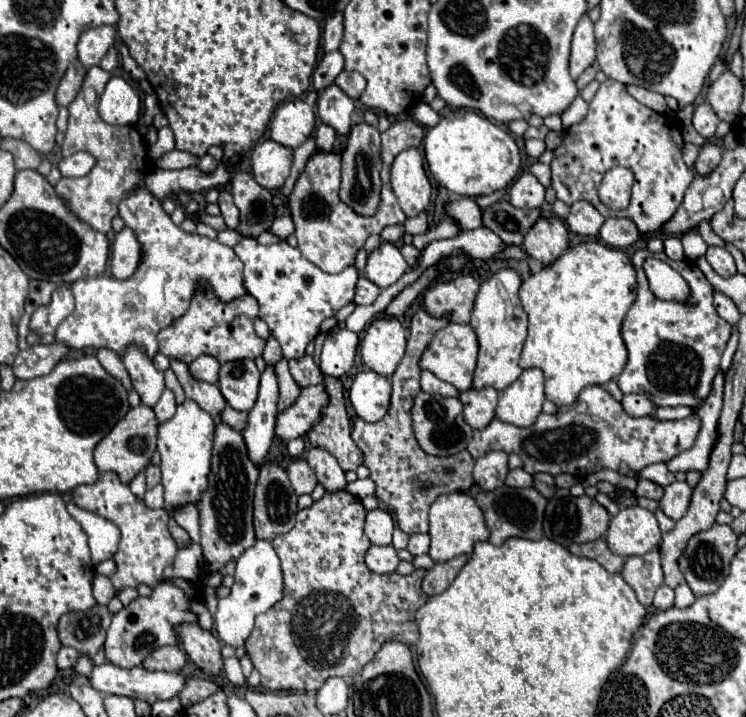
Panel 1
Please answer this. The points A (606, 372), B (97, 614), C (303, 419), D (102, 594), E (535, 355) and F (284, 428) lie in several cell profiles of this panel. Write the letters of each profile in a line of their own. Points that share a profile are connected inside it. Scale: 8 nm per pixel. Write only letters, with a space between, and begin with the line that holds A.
A E
B
C F
D

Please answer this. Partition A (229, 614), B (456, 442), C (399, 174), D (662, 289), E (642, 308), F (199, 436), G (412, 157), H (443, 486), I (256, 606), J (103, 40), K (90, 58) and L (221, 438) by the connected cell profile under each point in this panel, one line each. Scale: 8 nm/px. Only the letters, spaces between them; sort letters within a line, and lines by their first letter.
A I
B
C G
D
E
F
H
J K
L

